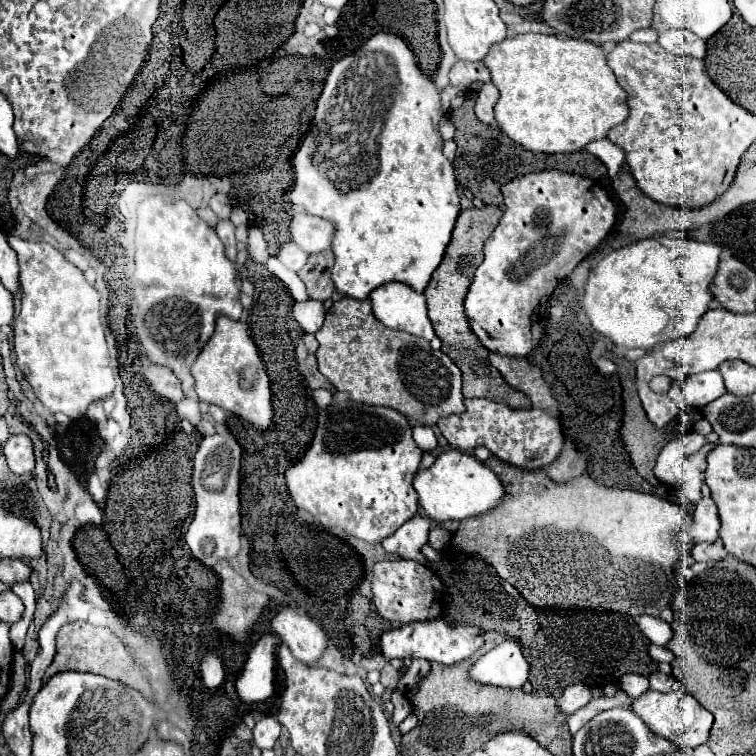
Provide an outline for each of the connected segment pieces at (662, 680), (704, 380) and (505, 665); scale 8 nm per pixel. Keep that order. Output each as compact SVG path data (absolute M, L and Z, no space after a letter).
M660 671L650 675L650 689L670 691L672 689L672 683L674 683L674 677L672 675L666 675L666 673L660 673Z
M706 371L688 377L688 381L682 384L681 391L678 391L686 407L704 407L718 399L722 393L726 393L726 389L718 371Z
M504 641L474 663L470 677L486 685L516 689L528 681L528 661L518 643Z

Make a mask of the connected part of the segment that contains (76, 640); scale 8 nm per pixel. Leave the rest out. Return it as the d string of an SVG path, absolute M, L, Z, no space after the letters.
M90 623L64 625L64 629L58 633L54 661L46 669L42 683L46 683L52 675L62 671L88 671L116 679L116 635L106 627L94 627Z

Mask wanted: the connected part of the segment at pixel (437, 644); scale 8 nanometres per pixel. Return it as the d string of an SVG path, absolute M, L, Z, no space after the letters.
M444 619L434 621L422 621L422 623L410 623L404 627L398 627L394 631L388 631L382 635L382 655L386 659L428 659L442 665L454 665L462 659L468 659L480 645L484 643L484 633L478 627L468 625L448 625Z

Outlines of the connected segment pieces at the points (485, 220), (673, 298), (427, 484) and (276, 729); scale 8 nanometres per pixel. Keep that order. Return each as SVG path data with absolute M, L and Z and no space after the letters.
M486 205L482 209L466 209L460 213L460 219L456 221L452 241L446 249L444 261L432 273L432 279L428 287L424 289L426 303L428 303L428 317L434 325L434 331L438 339L442 341L442 351L460 367L462 371L462 381L464 381L464 397L484 397L496 403L504 403L510 407L520 407L528 409L530 399L520 393L514 387L508 387L508 383L502 379L500 371L496 371L490 361L488 361L488 349L478 341L478 337L472 333L466 313L464 313L464 297L470 287L470 281L474 277L474 271L478 269L480 261L484 259L484 241L492 235L492 229L498 225L502 217L500 207Z
M652 237L614 249L590 271L584 297L580 297L580 307L590 319L592 329L610 339L616 347L648 349L660 341L682 339L696 329L698 319L710 309L714 297L708 285L716 275L720 251L722 249L716 243L680 237Z
M456 449L442 453L432 467L418 471L412 481L412 487L418 493L420 507L436 523L444 523L450 519L462 521L466 517L486 513L488 509L496 507L504 495L504 487L492 469L484 467L472 455L466 455Z
M274 715L262 717L262 719L254 725L254 729L252 729L252 733L254 733L254 743L256 743L260 749L272 749L274 743L278 741L278 737L280 737L280 729L282 729L282 725L278 723L278 719L276 719Z

